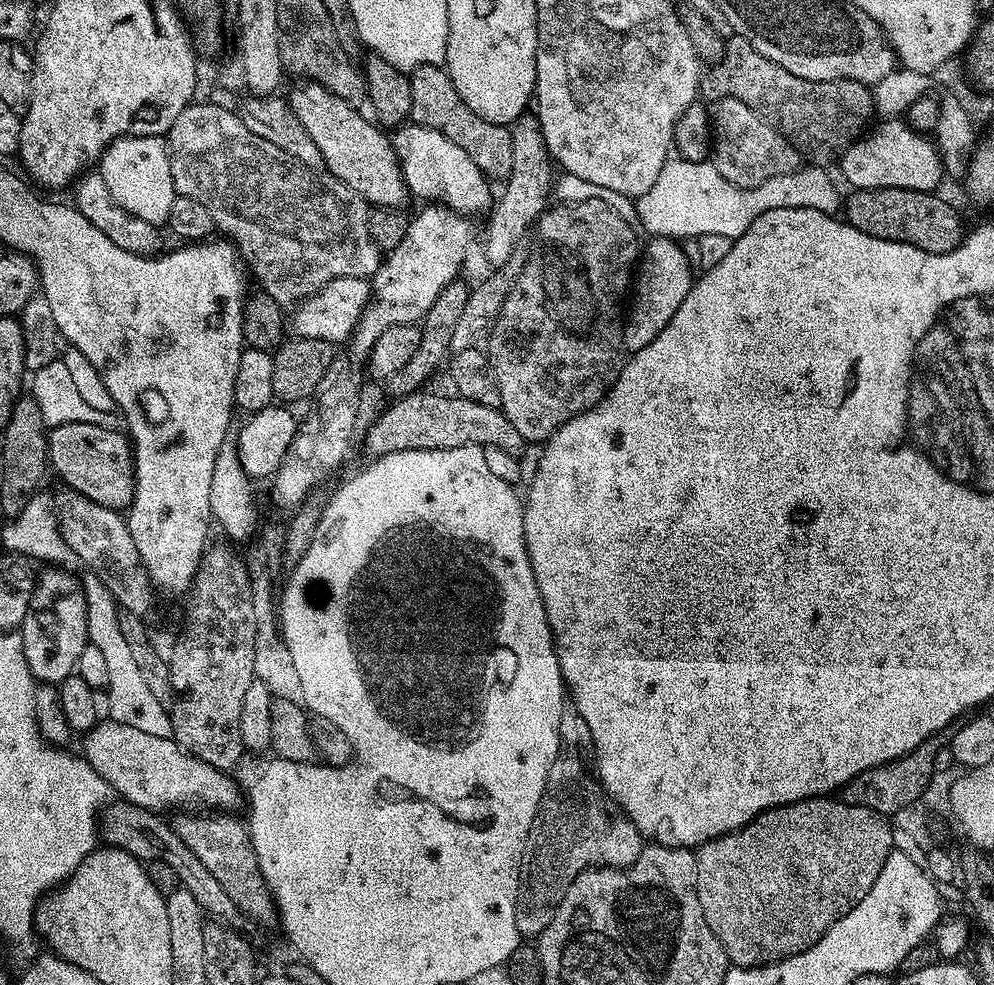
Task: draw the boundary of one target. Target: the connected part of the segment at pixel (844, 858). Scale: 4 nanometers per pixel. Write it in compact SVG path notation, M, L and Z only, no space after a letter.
M825 794L766 810L752 819L750 823L743 824L738 830L727 832L725 836L719 836L713 840L707 840L705 844L695 849L698 902L702 902L702 914L706 914L706 922L710 930L714 930L729 961L738 968L759 968L762 964L776 964L779 960L802 954L802 950L810 950L810 946L814 946L814 942L818 942L818 938L822 938L826 930L830 930L830 926L838 922L838 918L842 918L851 908L858 906L858 902L862 902L862 898L870 894L870 886L878 882L878 874L882 874L882 866L886 866L886 858L894 851L894 830L888 823L889 821L880 813L866 806L854 806L842 798L833 798Z

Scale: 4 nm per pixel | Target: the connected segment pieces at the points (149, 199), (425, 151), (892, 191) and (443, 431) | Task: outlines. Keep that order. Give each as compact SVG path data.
M121 136L104 149L98 171L118 206L157 226L167 221L177 195L174 178L170 178L168 141L164 136Z
M408 122L397 127L391 133L390 139L392 150L400 163L400 175L404 178L404 186L413 197L421 196L424 202L439 202L445 208L452 208L461 214L487 213L491 209L494 203L494 192L492 196L491 188L493 185L490 183L489 177L485 176L484 171L474 162L474 158L470 158L470 154L466 154L466 150L462 150L462 146L458 146L454 142L450 142L450 138L438 134L438 130L415 122Z
M858 188L842 200L842 216L850 226L874 238L909 244L923 252L946 254L964 241L966 227L960 216L935 191L919 192L901 188Z
M428 391L409 392L393 399L396 401L369 426L368 433L364 436L364 448L369 452L369 457L389 456L402 450L446 450L467 444L477 446L493 444L513 454L520 454L520 451L526 448L522 434L518 434L518 430L514 430L514 426L510 426L510 418L506 418L499 408L482 406L478 402L468 400L459 394L435 396L434 393Z

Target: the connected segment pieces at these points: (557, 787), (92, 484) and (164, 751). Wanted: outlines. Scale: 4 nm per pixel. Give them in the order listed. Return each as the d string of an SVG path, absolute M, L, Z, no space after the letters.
M575 714L565 715L560 723L563 736L563 748L556 757L554 766L550 766L550 774L546 778L544 793L540 799L540 808L536 812L534 822L530 826L528 841L524 847L524 857L520 863L520 891L516 893L516 921L521 937L538 938L542 930L554 918L556 907L562 902L566 890L587 868L629 868L642 854L646 847L645 837L634 826L634 822L624 812L623 808L611 799L604 791L599 779L575 756L579 746L580 732L582 736L582 721Z
M80 421L58 424L48 433L48 463L51 471L60 475L61 482L77 492L77 497L117 510L127 509L132 503L136 492L136 470L132 467L132 441L123 431Z
M102 720L91 729L86 735L84 742L83 757L88 764L102 779L109 784L109 787L123 800L134 804L148 811L164 812L166 808L176 806L210 806L216 810L232 810L240 800L242 792L238 790L237 784L231 780L229 773L223 769L214 768L208 763L202 762L192 753L188 753L175 739L146 734L132 728L124 723L113 720Z

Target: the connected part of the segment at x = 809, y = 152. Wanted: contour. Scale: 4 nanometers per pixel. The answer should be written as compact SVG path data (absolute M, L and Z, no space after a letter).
M735 34L725 39L723 58L711 65L701 75L699 95L705 101L709 100L708 102L715 102L727 96L733 96L742 102L746 102L746 106L750 106L750 110L754 110L759 116L763 116L772 127L777 128L788 141L795 144L801 157L808 159L809 156L812 159L809 161L816 166L835 165L844 155L844 151L855 140L860 139L862 133L869 127L868 119L874 116L876 107L872 97L872 88L869 85L857 80L814 82L806 78L798 78L798 74L790 74L790 70L782 70L782 66L770 62L770 58L766 58L753 50L750 42L746 42L746 38Z

